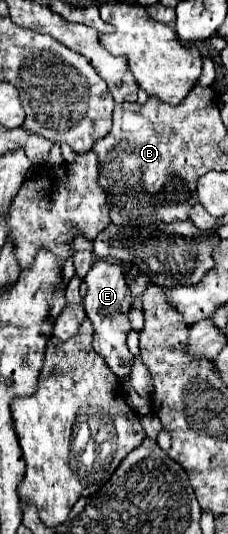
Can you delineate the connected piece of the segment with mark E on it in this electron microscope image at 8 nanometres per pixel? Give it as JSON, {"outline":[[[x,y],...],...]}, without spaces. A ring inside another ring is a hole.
{"outline":[[[97,260],[87,276],[83,278],[87,284],[87,296],[85,296],[85,312],[87,318],[93,324],[93,348],[105,358],[105,364],[117,374],[119,380],[125,380],[131,372],[133,354],[127,348],[127,332],[131,330],[129,322],[129,308],[131,308],[131,290],[125,282],[123,266],[119,262],[111,260]]]}

